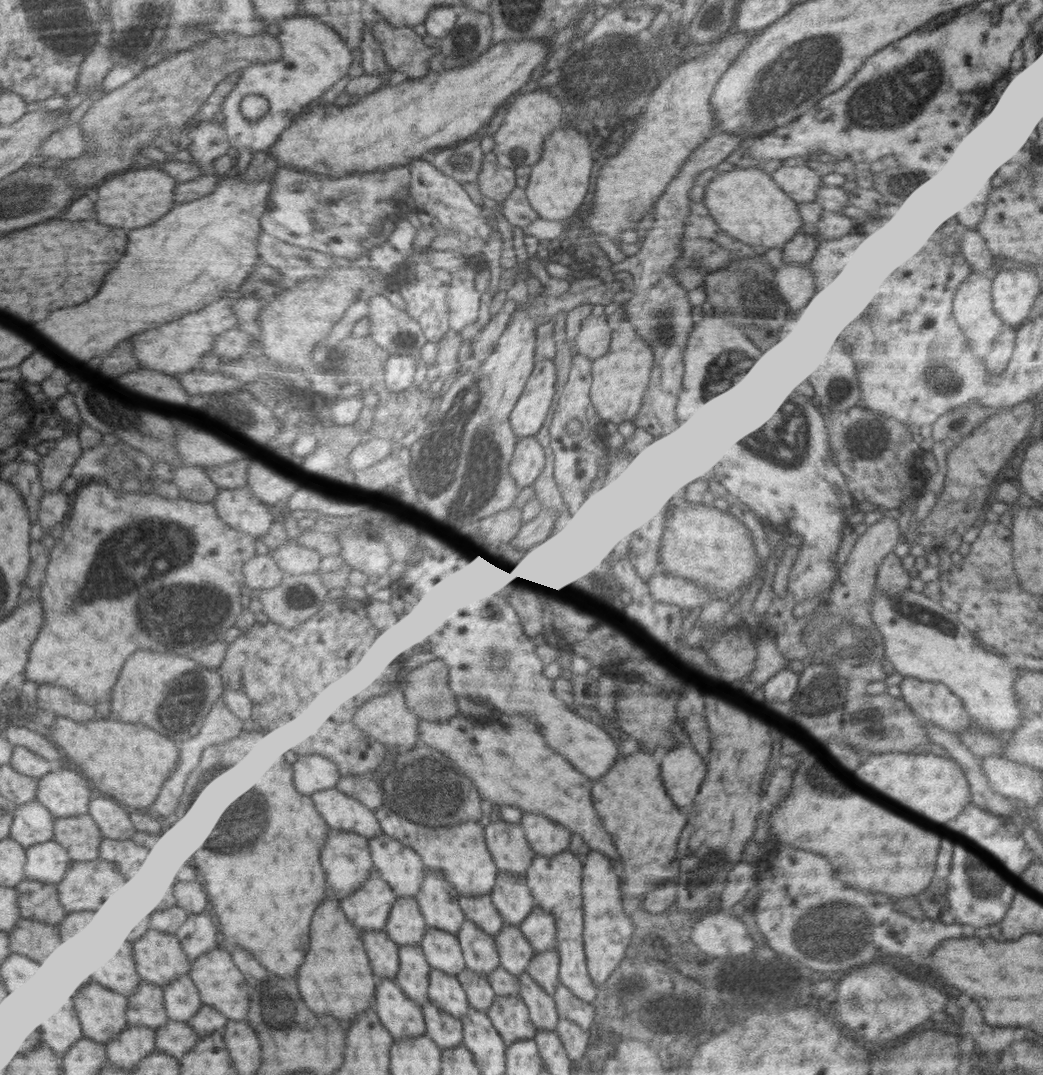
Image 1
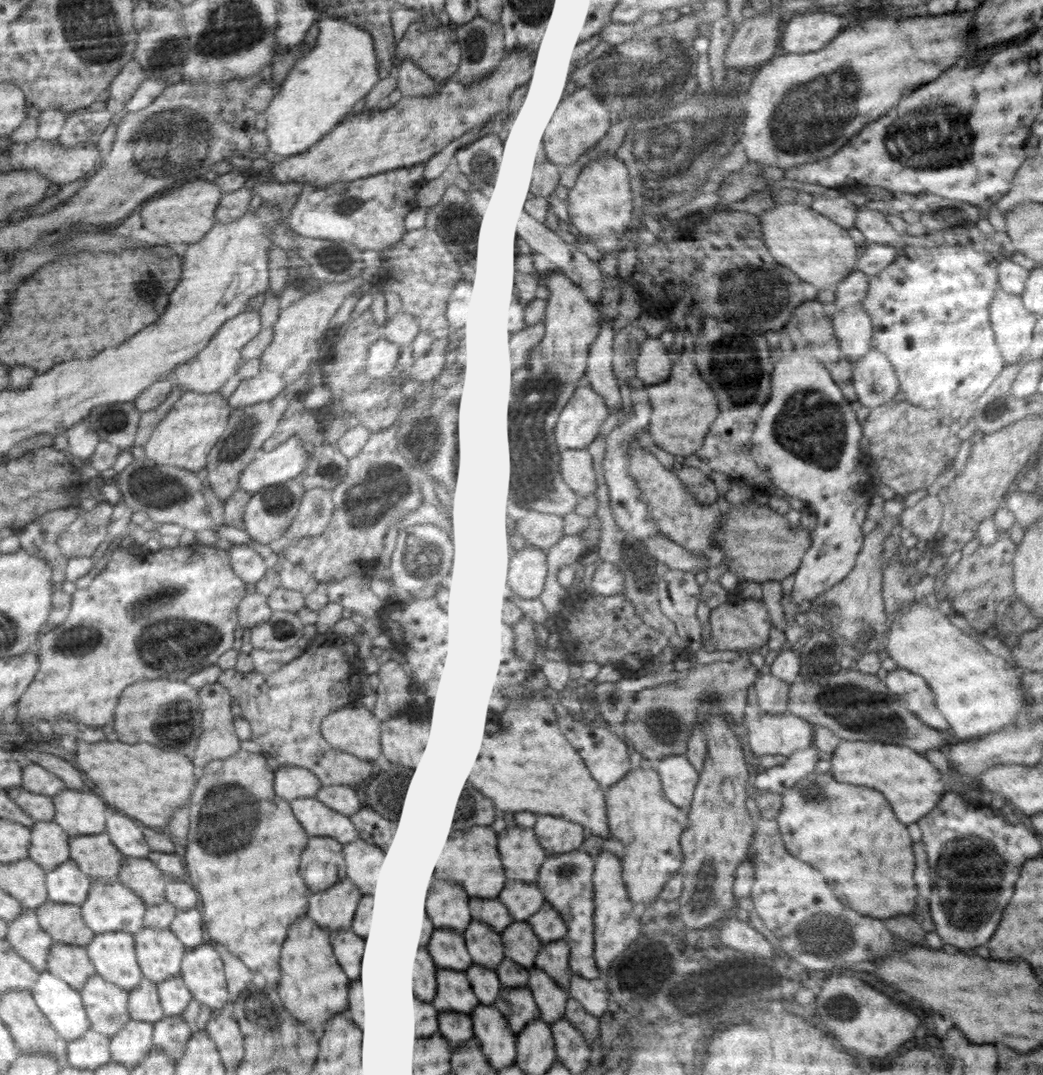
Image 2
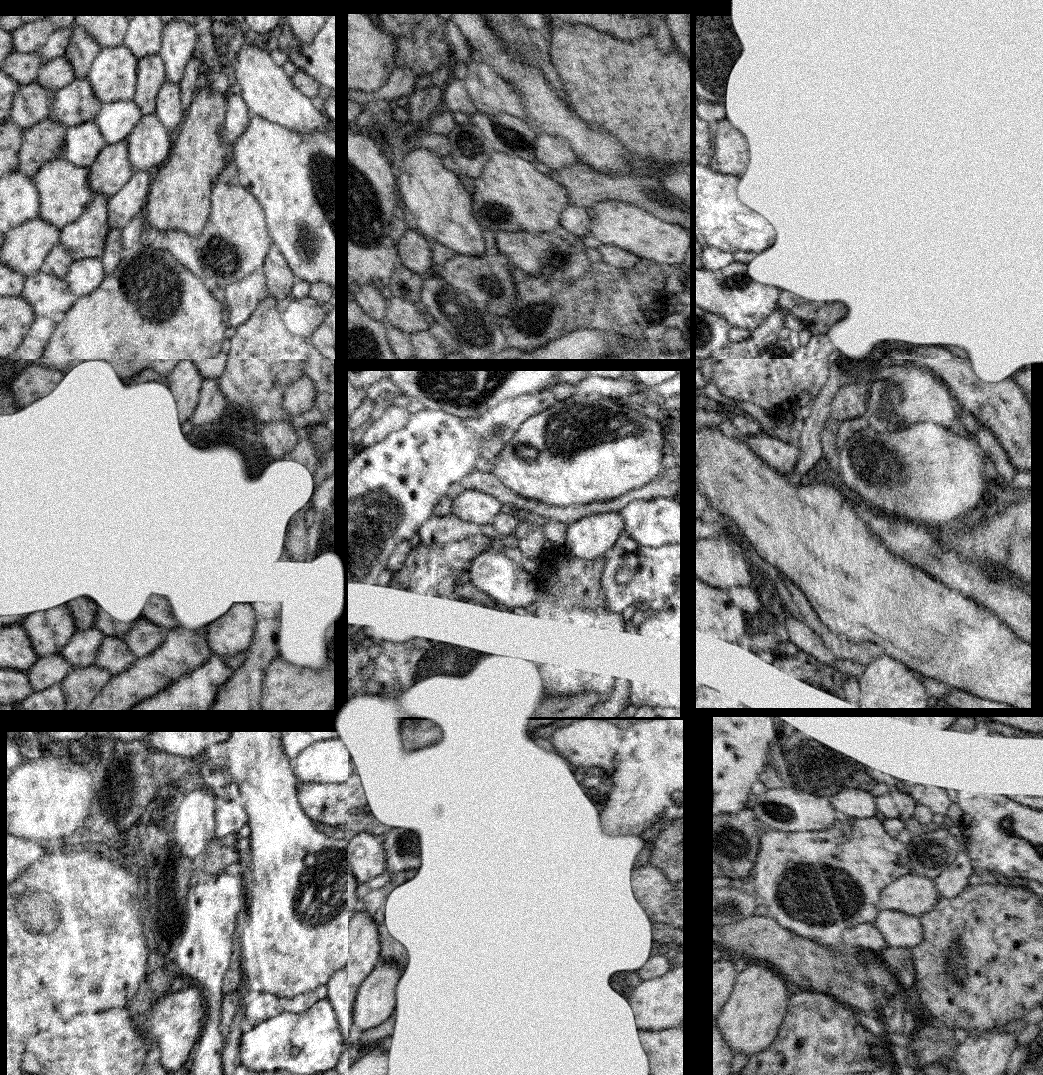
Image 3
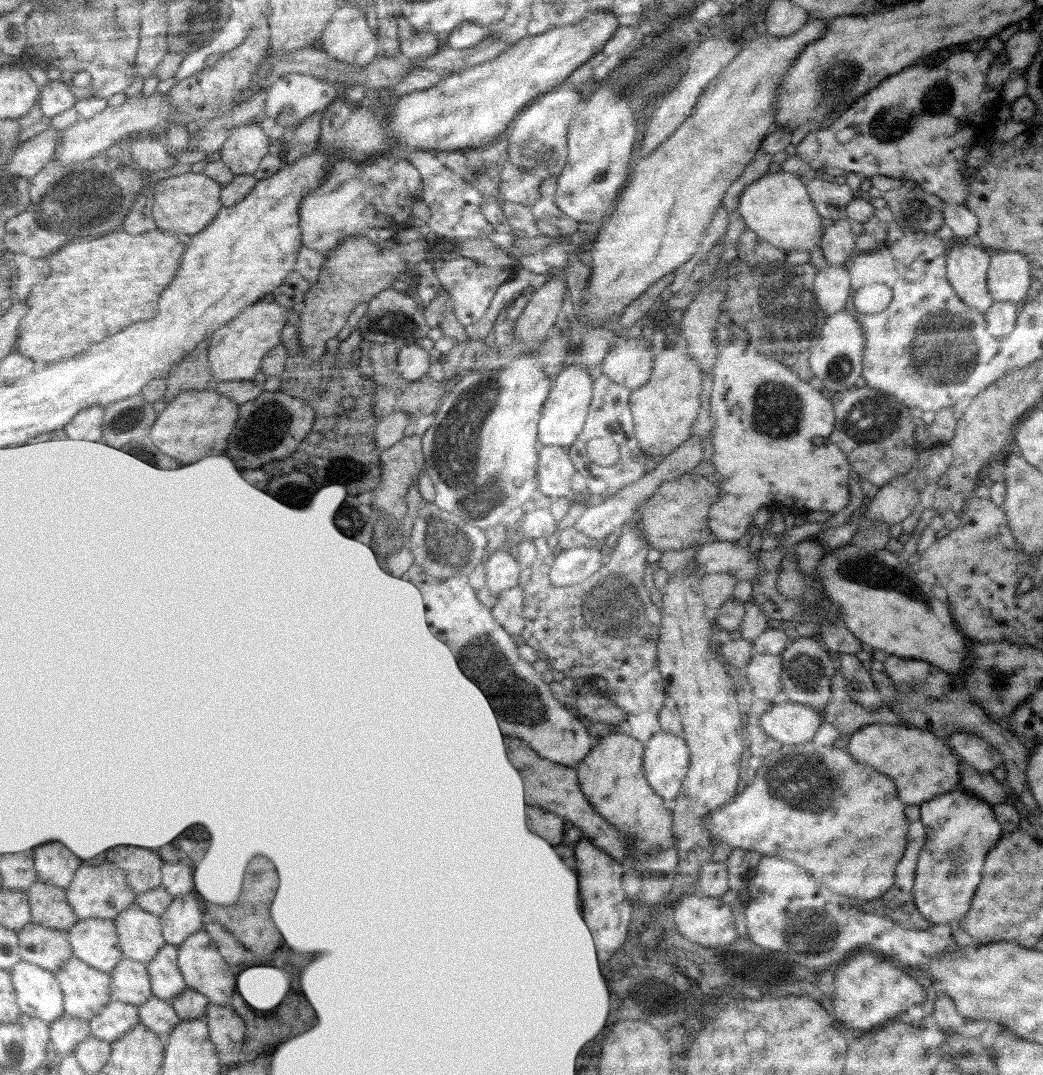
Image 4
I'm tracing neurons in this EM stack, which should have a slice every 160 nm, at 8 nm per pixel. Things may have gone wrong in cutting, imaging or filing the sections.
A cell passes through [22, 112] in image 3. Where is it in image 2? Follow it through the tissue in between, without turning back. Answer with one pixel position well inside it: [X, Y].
[25, 936]

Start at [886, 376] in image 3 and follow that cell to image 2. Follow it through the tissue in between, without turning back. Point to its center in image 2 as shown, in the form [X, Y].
[573, 127]

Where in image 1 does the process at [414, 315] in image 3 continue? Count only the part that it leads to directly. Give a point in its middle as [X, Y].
[294, 559]

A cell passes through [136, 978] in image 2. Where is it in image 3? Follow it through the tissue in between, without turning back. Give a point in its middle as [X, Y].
[13, 201]

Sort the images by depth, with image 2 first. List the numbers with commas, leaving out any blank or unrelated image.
2, 1, 4, 3

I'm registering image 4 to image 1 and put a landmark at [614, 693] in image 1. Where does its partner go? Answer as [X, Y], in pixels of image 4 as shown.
[593, 692]

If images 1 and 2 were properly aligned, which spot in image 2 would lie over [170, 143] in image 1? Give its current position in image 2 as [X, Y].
[211, 149]

